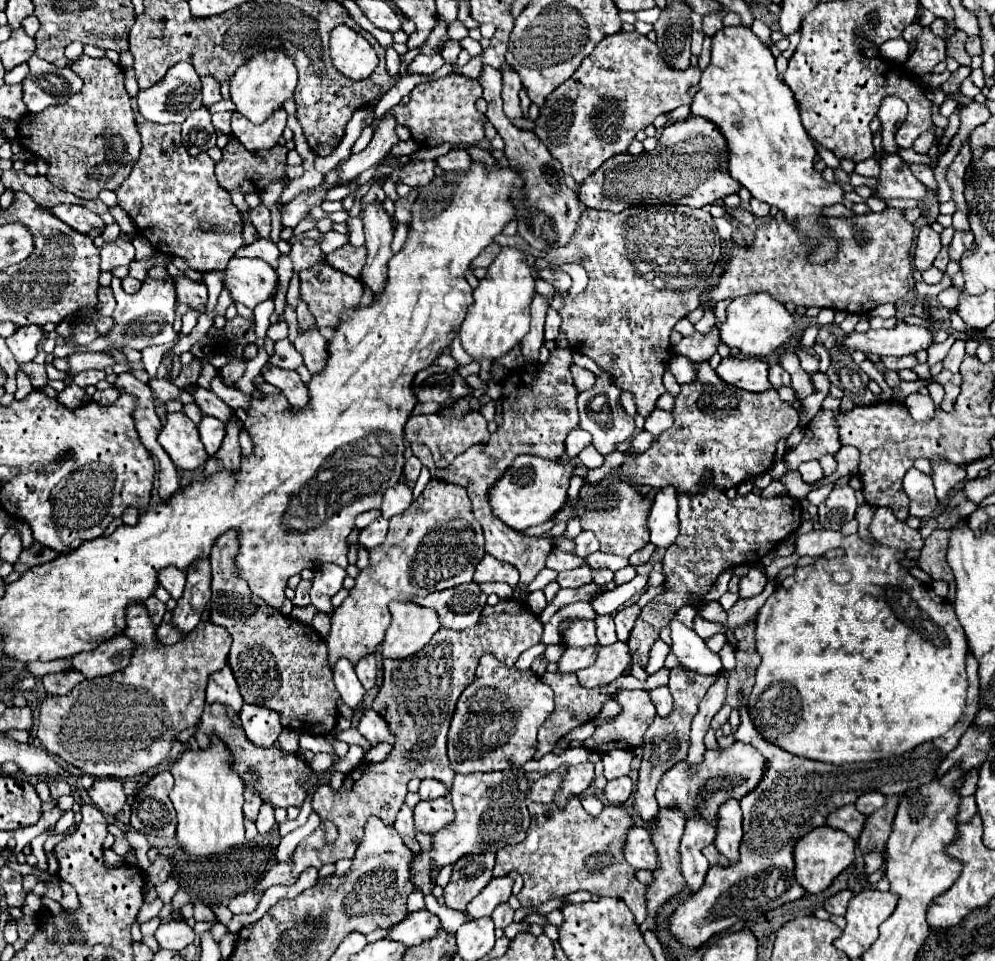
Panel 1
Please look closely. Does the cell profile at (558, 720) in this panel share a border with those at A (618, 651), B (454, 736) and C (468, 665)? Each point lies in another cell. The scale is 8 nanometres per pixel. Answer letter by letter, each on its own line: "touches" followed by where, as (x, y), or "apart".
A: touches (584, 686)
B: touches (548, 715)
C: apart

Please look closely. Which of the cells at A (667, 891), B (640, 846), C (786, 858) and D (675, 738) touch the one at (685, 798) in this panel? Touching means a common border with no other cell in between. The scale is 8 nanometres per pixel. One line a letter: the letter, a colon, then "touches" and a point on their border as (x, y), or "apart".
A: touches (675, 807)
B: apart
C: touches (764, 771)
D: touches (660, 779)

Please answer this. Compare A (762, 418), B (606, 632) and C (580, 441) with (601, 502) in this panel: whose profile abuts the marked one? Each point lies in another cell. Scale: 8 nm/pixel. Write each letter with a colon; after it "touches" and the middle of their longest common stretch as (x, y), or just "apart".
A: touches (626, 477)
B: apart
C: apart

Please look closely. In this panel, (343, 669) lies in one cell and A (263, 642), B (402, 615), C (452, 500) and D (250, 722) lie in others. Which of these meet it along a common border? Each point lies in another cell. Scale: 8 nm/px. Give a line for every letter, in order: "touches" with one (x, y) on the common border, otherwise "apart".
A: touches (334, 685)
B: apart
C: touches (345, 659)
D: apart

